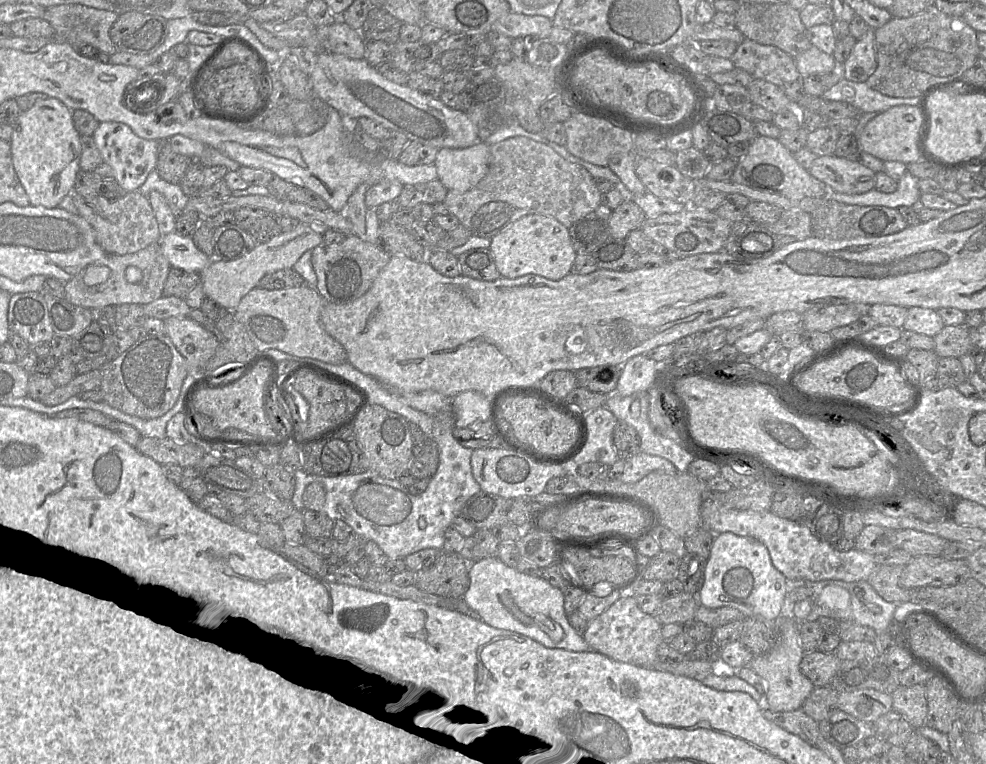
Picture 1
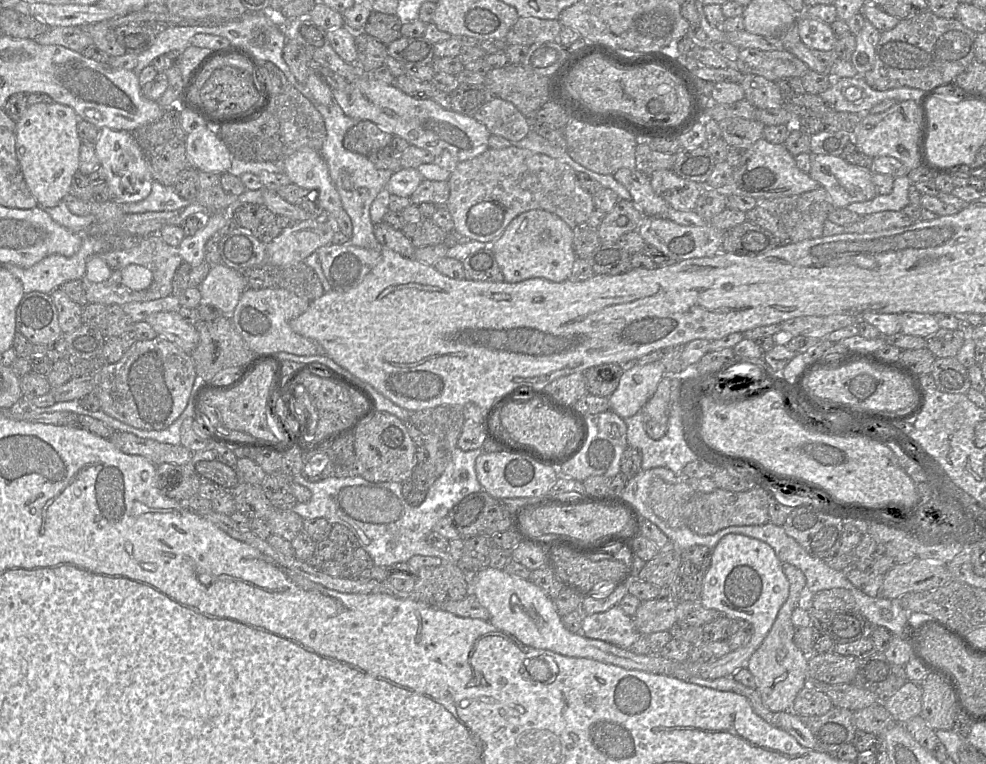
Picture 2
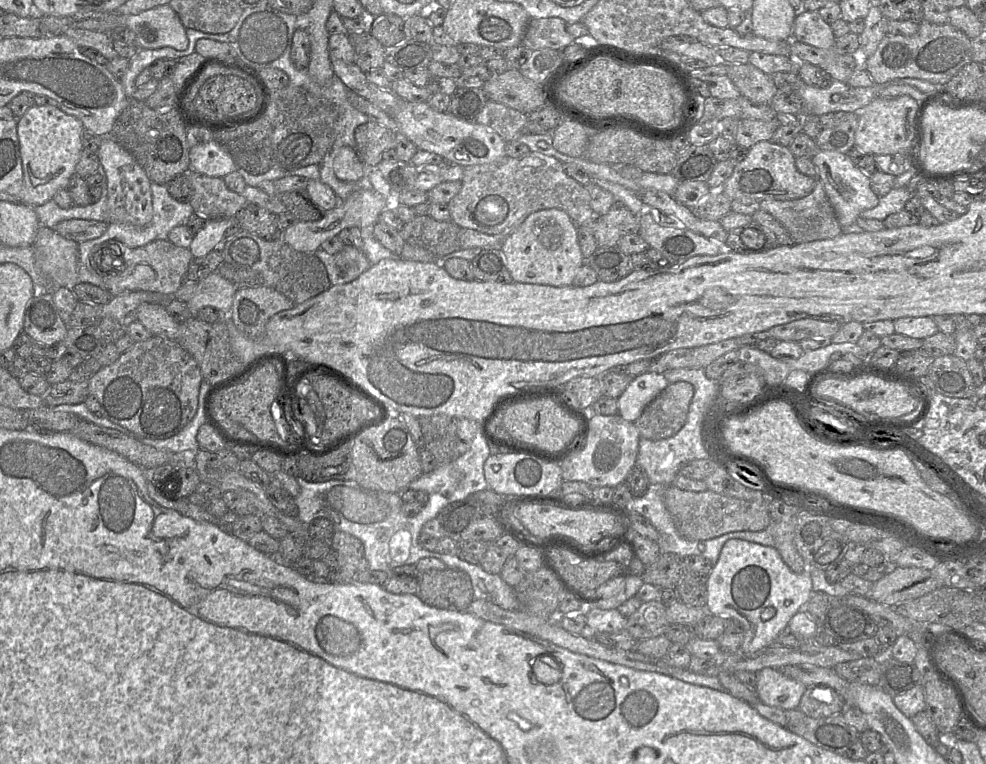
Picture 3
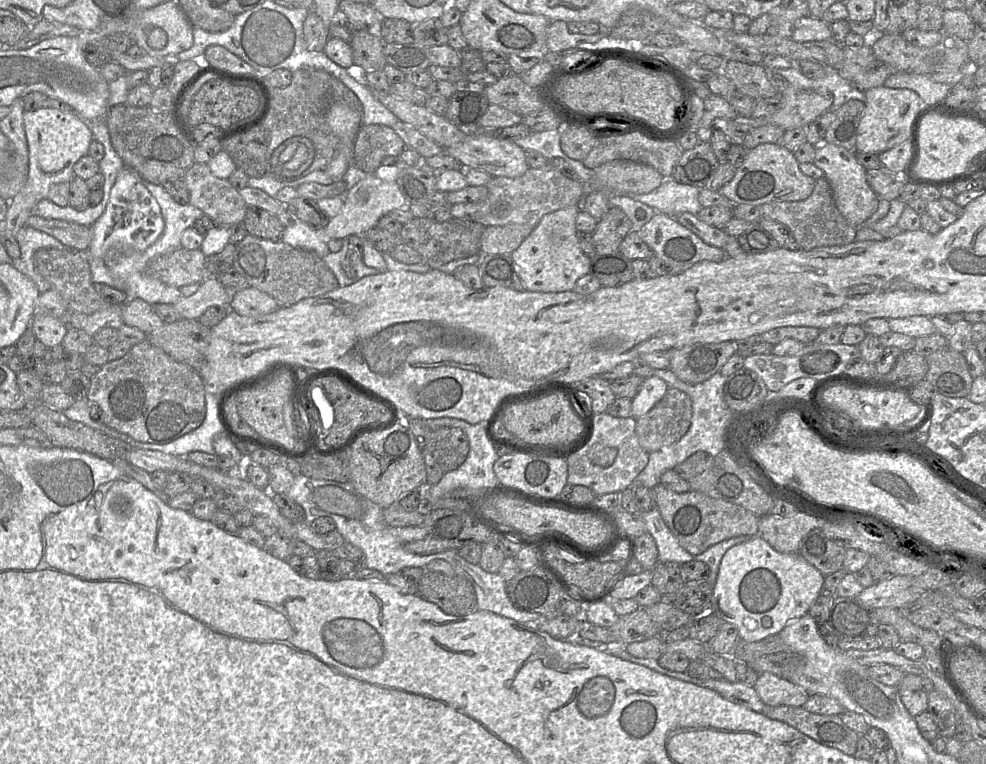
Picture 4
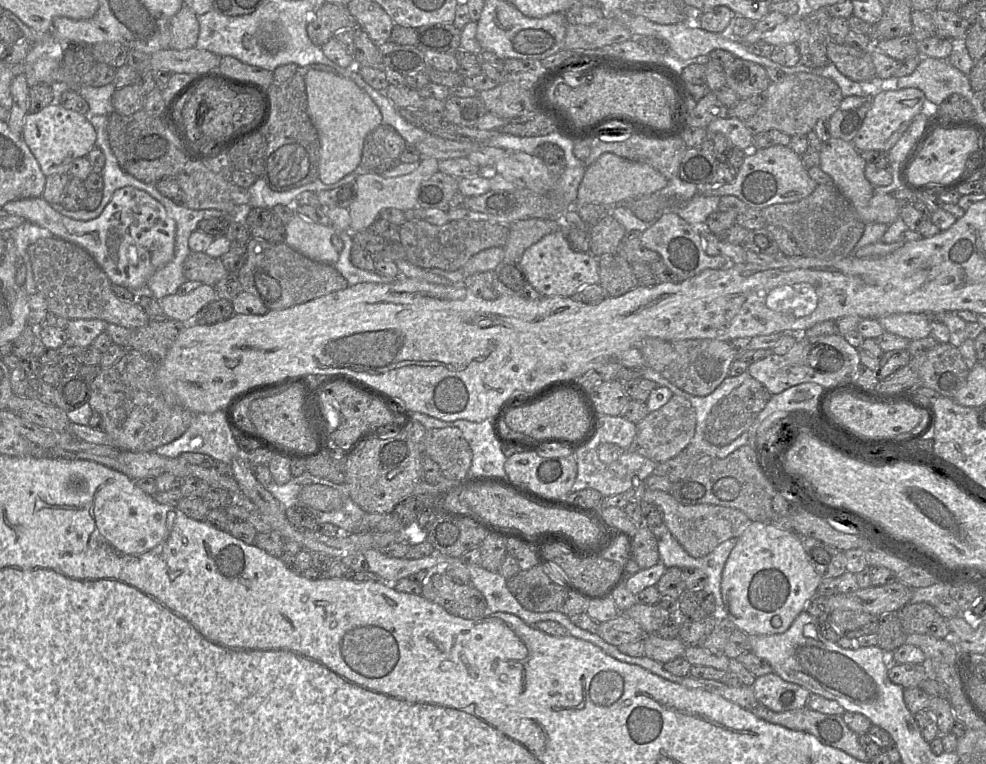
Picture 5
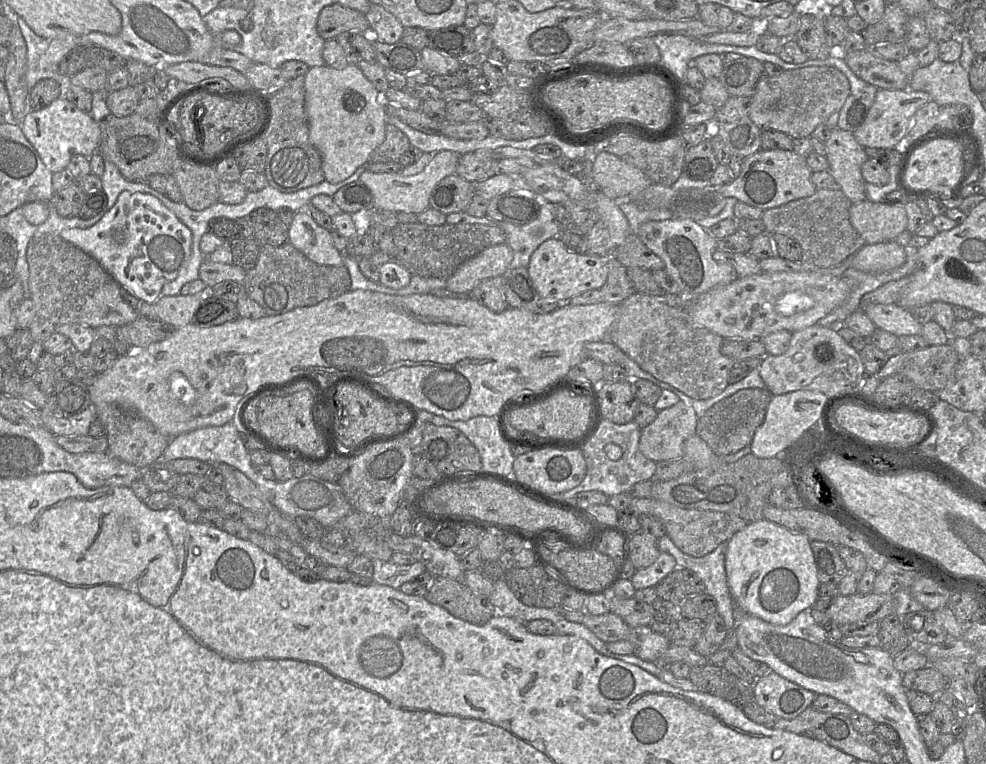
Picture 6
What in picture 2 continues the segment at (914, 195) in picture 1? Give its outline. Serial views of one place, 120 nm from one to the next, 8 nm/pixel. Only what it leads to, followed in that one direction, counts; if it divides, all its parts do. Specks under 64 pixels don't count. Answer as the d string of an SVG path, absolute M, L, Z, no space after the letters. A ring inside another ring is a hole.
M904 175L894 179L892 191L887 195L877 194L873 199L864 202L854 202L846 208L864 216L881 211L901 211L909 202L909 189L912 182Z

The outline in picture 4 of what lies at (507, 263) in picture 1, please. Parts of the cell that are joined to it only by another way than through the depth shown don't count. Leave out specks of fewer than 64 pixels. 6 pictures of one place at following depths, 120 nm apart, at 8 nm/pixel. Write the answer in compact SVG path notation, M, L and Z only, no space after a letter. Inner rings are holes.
M573 205L544 215L519 247L510 254L525 290L573 290L576 281L591 272L591 259L583 253L577 238L575 222L580 210L579 205Z

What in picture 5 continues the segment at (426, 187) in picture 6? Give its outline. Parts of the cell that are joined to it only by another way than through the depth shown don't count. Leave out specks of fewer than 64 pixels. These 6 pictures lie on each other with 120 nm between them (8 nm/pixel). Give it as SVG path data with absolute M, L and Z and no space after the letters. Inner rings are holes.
M423 157L418 167L411 173L391 177L376 171L361 171L356 178L357 196L349 207L351 217L350 231L359 232L370 229L385 209L396 208L402 211L418 207L419 189L424 181L439 171L439 160L433 157Z

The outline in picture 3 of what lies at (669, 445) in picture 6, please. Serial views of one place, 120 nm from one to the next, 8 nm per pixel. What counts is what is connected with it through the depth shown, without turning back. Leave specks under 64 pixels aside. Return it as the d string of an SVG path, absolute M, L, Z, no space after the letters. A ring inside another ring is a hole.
M669 383L634 422L640 436L653 441L674 436L686 422L693 395L690 383Z

